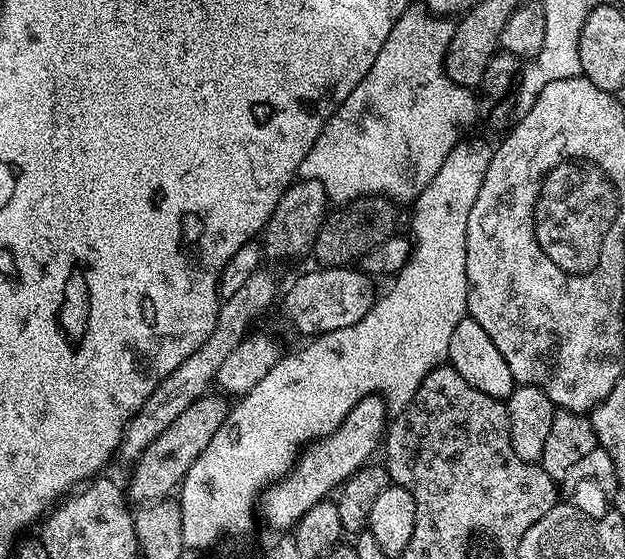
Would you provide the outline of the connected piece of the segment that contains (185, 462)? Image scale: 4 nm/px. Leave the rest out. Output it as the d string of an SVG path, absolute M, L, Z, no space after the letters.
M207 392L200 395L192 404L188 404L188 408L184 408L184 412L180 412L180 416L176 416L176 420L172 420L172 424L168 424L168 428L164 428L164 432L160 432L160 436L156 436L156 440L152 440L152 444L148 444L145 452L133 463L134 475L130 478L130 490L128 486L129 497L133 501L135 498L138 504L145 504L158 502L162 498L173 495L185 480L188 468L192 468L192 464L196 464L196 456L200 456L200 452L204 452L204 448L208 448L212 436L216 436L216 432L220 432L220 424L224 424L231 409L231 403L218 392Z

